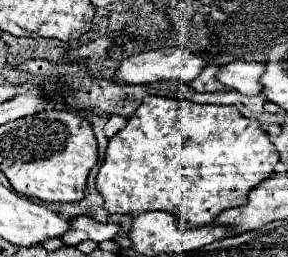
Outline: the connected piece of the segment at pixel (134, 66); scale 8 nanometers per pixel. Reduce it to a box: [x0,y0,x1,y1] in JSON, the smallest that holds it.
[116,48,204,84]

